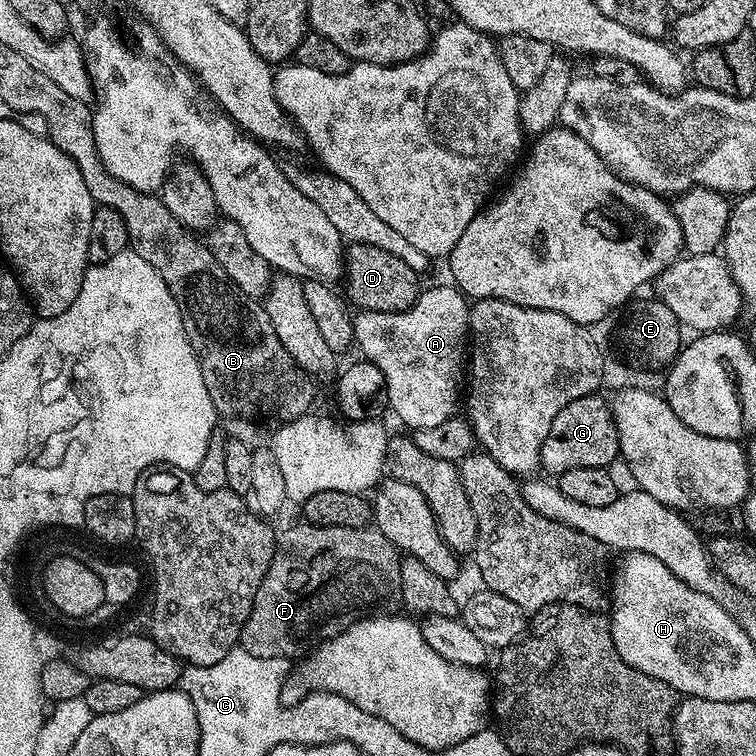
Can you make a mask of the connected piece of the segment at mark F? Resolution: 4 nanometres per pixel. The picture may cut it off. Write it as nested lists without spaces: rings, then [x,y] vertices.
[[[299,522],[293,528],[281,531],[276,538],[276,549],[274,558],[254,594],[254,602],[250,614],[240,631],[238,641],[239,647],[246,649],[250,654],[258,658],[293,658],[292,656],[303,657],[312,651],[318,644],[326,640],[332,640],[338,634],[342,634],[351,624],[357,624],[359,620],[367,620],[369,616],[377,614],[392,614],[404,603],[404,591],[402,590],[402,559],[401,553],[382,535],[375,527],[367,528],[347,528],[346,526],[318,526],[307,522]]]

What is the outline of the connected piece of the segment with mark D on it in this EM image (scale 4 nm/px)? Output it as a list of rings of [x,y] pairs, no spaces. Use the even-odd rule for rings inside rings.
[[[348,244],[346,248],[346,281],[351,303],[366,311],[402,312],[414,307],[422,291],[421,277],[402,258],[378,250],[378,246]],[[352,295],[352,296],[351,296]],[[356,304],[357,305],[356,305]]]

